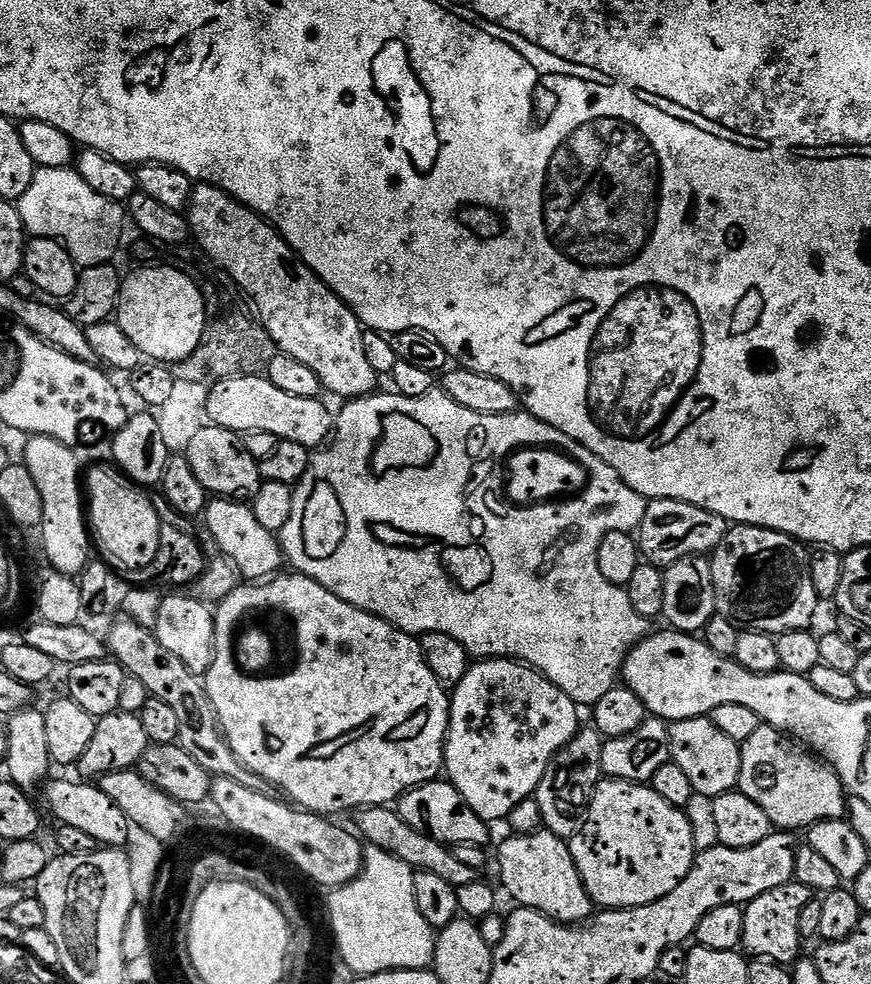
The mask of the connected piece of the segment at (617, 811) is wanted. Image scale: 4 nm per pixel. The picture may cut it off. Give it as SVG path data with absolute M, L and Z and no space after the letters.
M601 779L596 791L591 793L588 810L580 831L571 837L572 857L578 866L578 874L590 894L593 905L604 910L617 908L641 908L658 902L692 868L696 859L696 843L690 830L687 815L681 809L670 806L648 784L631 784L625 780Z

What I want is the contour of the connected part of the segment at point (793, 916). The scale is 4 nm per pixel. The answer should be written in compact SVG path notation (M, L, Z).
M793 882L786 886L778 886L778 890L766 890L766 894L758 894L758 898L743 905L743 951L752 958L763 958L785 966L795 965L802 956L798 917L802 915L802 910L813 898L814 894L811 890Z

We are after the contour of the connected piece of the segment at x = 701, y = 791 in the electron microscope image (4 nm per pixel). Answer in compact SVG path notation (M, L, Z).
M706 716L698 718L686 718L685 720L671 721L668 733L670 734L670 750L672 751L671 763L680 767L690 778L690 786L694 786L697 796L718 797L733 791L740 783L740 745L734 742L734 738L726 738L718 726L714 726L712 719Z

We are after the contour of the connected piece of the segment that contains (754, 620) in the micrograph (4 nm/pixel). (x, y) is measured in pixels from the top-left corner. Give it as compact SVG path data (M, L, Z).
M738 524L729 527L715 552L711 553L714 574L714 594L716 611L741 630L750 632L803 632L811 629L816 616L818 597L814 582L810 578L808 562L810 552L801 541L787 536L785 532L775 532L769 528L759 528L753 524Z

